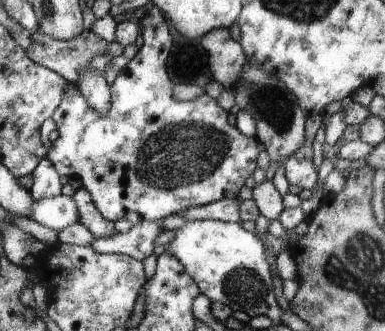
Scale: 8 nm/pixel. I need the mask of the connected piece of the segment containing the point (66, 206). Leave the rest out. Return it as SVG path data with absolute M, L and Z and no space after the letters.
M63 193L52 198L36 200L33 207L30 217L57 232L79 222L75 200Z

